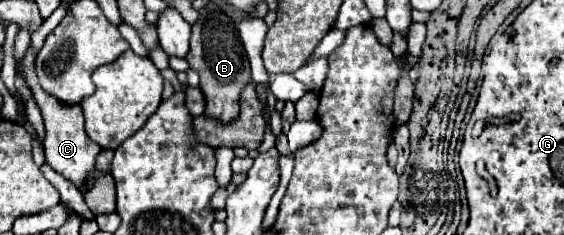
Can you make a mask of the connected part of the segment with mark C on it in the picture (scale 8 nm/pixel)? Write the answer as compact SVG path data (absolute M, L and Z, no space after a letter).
M29 49L25 63L19 67L19 73L23 75L25 83L31 87L31 91L37 99L37 105L43 113L43 119L45 119L45 131L47 131L47 137L43 143L45 159L57 173L65 175L79 191L87 191L89 175L95 169L95 159L101 153L101 147L95 141L89 141L89 137L85 133L85 117L83 117L83 111L79 105L73 105L73 109L65 109L65 105L57 105L57 101L53 101L53 97L49 97L49 93L45 93L41 89L41 85L37 85L37 75L33 73L33 61L35 61L35 55Z

